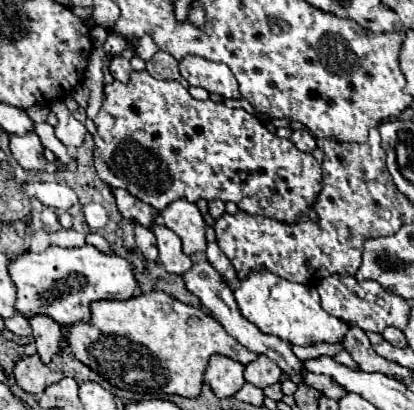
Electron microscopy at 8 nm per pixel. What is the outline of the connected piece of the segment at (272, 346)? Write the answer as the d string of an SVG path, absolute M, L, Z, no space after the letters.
M206 260L194 262L194 266L190 268L190 272L186 272L182 278L184 278L184 282L186 282L186 288L202 300L202 304L212 312L212 316L214 316L214 318L226 328L226 332L232 334L242 346L246 346L248 350L252 350L252 352L256 352L256 354L264 354L264 356L272 358L272 360L282 368L282 372L288 374L288 376L290 376L290 374L300 374L302 362L294 356L290 344L284 342L284 340L280 340L280 338L276 338L276 336L272 336L272 334L264 334L256 324L248 322L248 320L240 314L240 308L236 306L236 300L234 300L232 290L228 288L228 284L222 282L220 274L212 268L210 262L206 262Z

